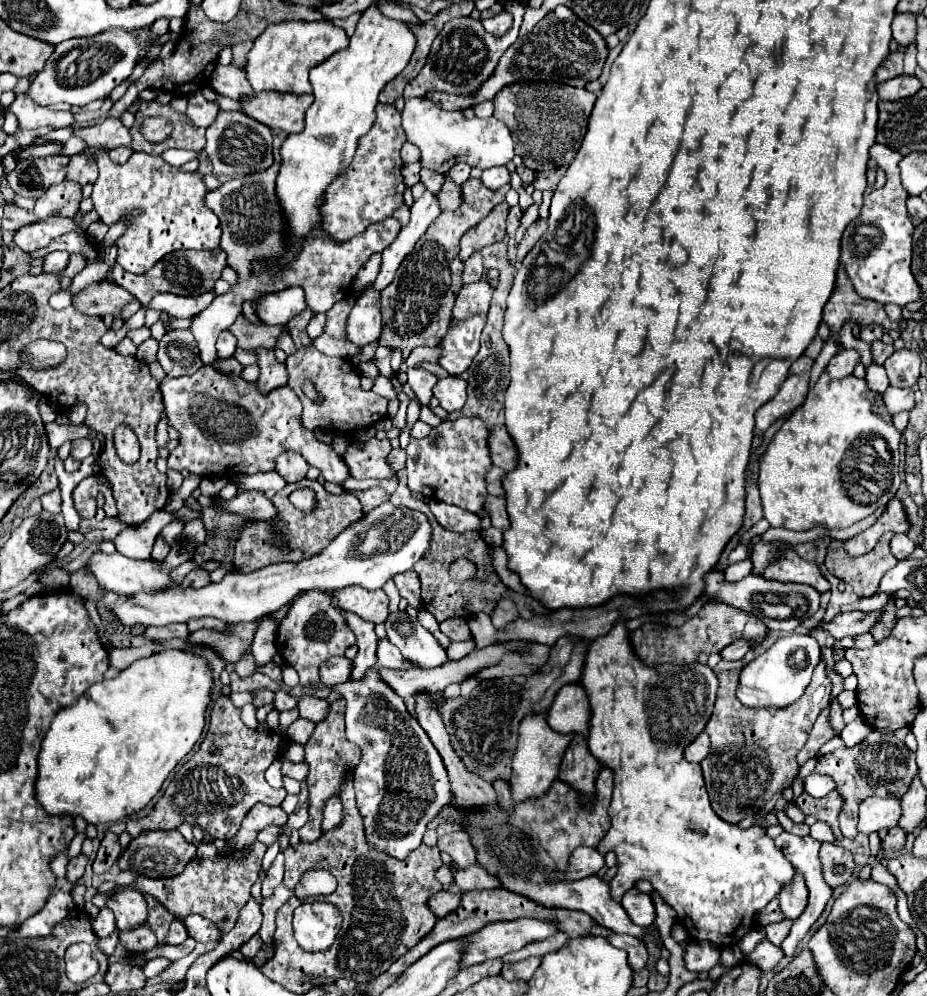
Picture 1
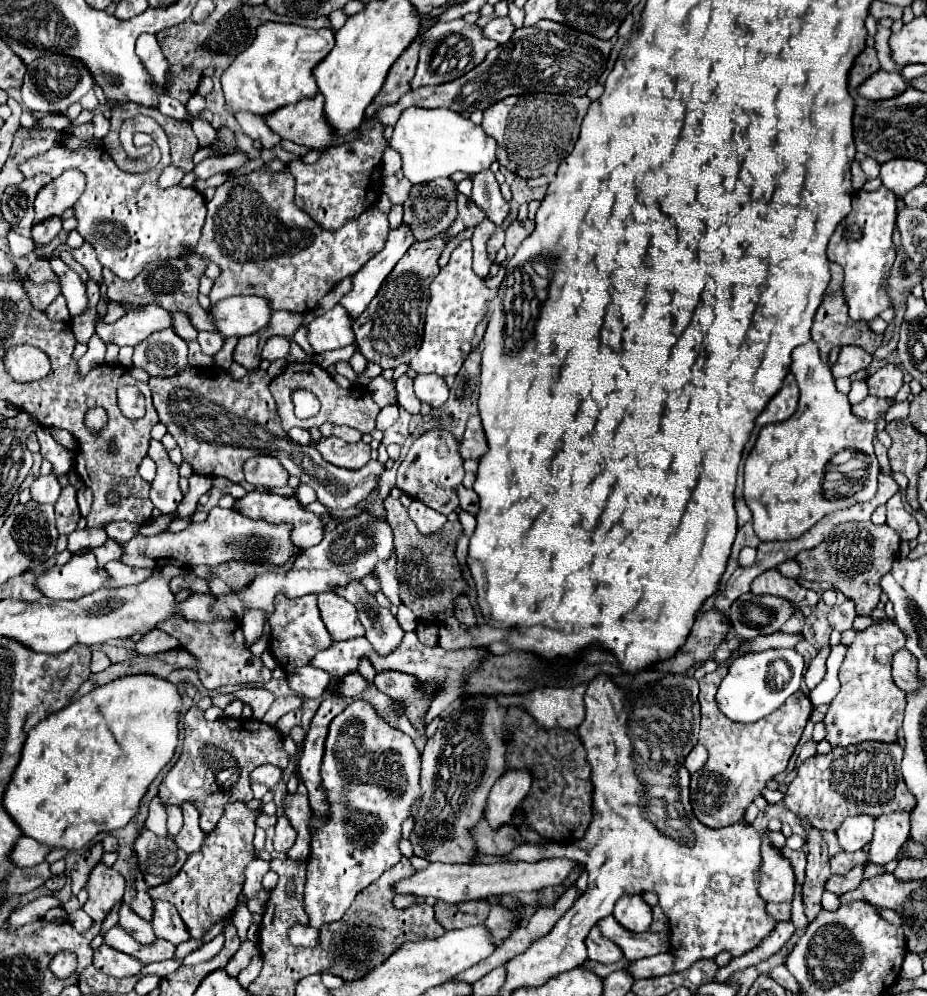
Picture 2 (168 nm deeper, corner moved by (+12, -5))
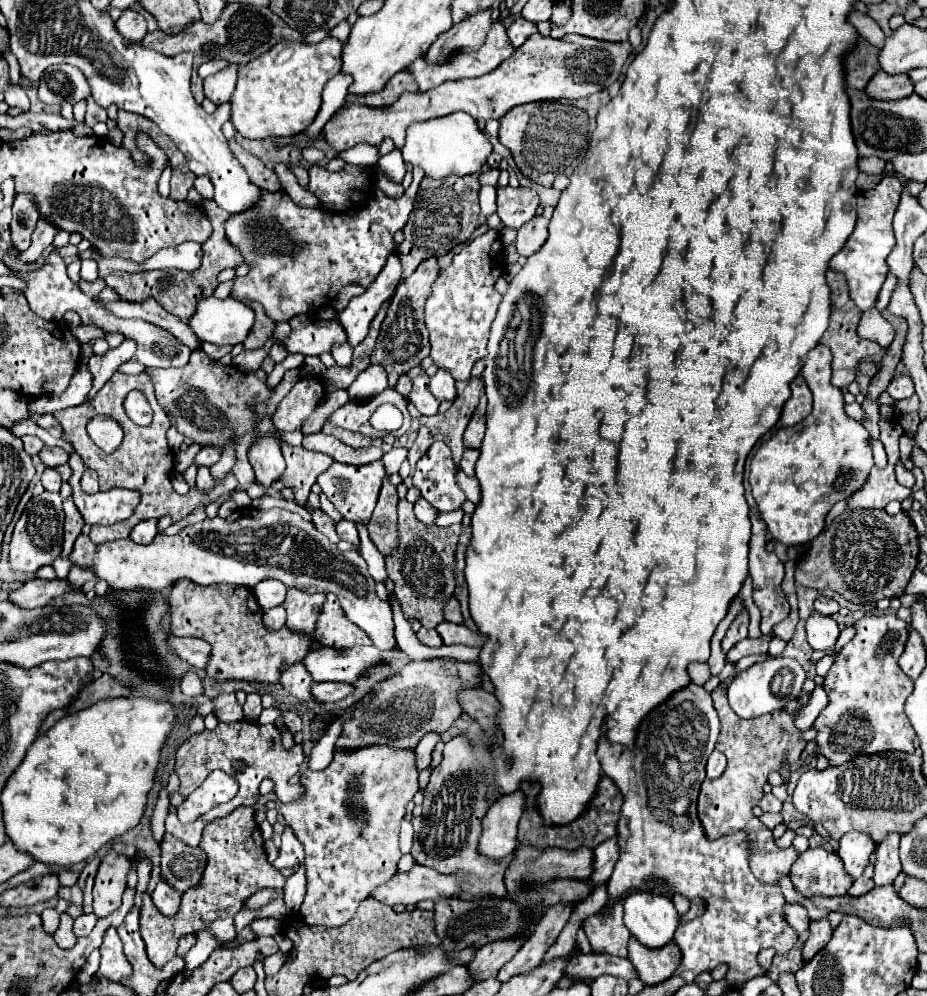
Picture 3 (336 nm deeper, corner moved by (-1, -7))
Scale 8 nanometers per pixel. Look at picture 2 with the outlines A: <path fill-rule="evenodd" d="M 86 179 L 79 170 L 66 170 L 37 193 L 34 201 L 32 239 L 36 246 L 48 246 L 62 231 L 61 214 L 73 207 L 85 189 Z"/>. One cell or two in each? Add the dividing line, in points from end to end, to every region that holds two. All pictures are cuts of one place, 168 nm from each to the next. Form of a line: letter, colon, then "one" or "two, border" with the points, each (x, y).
A: two, border (60, 217), (58, 215), (51, 216), (33, 225)

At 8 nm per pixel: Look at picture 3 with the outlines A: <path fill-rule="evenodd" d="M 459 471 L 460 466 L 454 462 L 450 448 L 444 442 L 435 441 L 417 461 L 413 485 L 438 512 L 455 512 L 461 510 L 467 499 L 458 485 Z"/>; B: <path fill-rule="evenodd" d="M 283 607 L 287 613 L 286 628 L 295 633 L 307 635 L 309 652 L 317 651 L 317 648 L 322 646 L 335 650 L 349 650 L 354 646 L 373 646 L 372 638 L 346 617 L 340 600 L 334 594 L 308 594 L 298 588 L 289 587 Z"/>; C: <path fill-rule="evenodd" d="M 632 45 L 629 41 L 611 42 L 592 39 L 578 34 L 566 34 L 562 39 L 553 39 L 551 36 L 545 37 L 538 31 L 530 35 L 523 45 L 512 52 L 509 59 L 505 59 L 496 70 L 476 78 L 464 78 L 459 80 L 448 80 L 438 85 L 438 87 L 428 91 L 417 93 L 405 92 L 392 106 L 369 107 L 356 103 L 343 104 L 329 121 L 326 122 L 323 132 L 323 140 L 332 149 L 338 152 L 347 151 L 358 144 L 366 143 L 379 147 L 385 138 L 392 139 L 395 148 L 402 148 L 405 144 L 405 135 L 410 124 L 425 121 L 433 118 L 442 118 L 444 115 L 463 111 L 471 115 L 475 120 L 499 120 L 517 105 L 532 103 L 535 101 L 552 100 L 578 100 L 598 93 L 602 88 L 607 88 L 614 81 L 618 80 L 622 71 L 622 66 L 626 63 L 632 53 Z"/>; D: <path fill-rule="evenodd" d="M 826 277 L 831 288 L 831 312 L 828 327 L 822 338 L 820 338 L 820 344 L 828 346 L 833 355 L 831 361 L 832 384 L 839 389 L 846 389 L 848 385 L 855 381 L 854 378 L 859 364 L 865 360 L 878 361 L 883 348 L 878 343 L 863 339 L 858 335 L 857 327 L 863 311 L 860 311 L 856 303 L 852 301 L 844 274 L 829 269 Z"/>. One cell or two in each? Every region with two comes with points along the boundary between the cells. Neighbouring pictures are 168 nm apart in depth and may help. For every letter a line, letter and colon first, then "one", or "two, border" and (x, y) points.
A: one
B: two, border (326, 594), (323, 606), (316, 616), (314, 632), (315, 638), (323, 645)
C: one
D: one

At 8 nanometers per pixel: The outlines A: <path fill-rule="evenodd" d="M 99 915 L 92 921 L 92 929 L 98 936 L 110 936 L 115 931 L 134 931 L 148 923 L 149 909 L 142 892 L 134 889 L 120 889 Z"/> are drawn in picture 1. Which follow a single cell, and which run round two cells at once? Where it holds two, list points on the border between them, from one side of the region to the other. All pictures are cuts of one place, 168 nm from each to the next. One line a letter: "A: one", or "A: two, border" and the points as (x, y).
A: two, border (105, 907), (112, 911), (118, 930)

